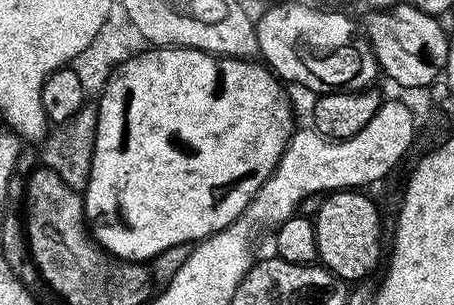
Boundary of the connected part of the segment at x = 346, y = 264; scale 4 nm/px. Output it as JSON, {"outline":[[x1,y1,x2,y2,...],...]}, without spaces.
{"outline":[[345,189,342,191,333,191,325,194,323,198,319,200,320,208,317,209,316,215,314,214,314,222,316,224,316,240,318,241,318,259,323,266,327,267,333,275,337,275,340,279,345,281,364,281,369,278,368,274,375,269,376,266,381,266,382,255,380,259,380,211,376,208,376,203,372,199,367,199,365,192,360,189]]}

